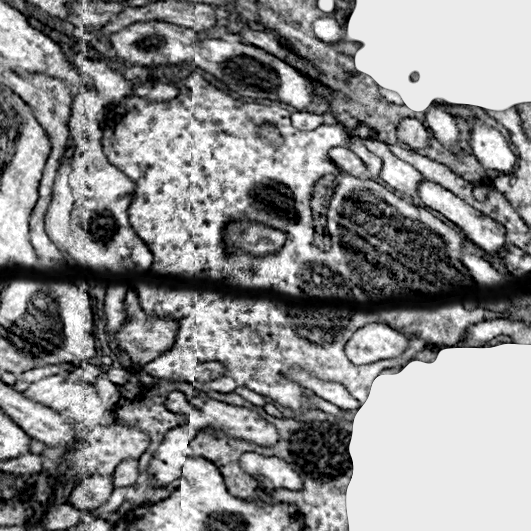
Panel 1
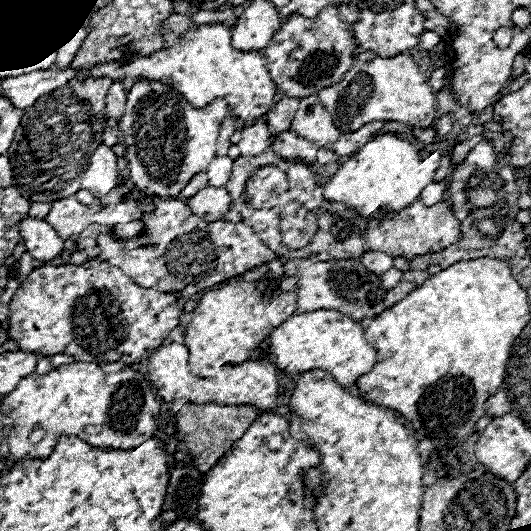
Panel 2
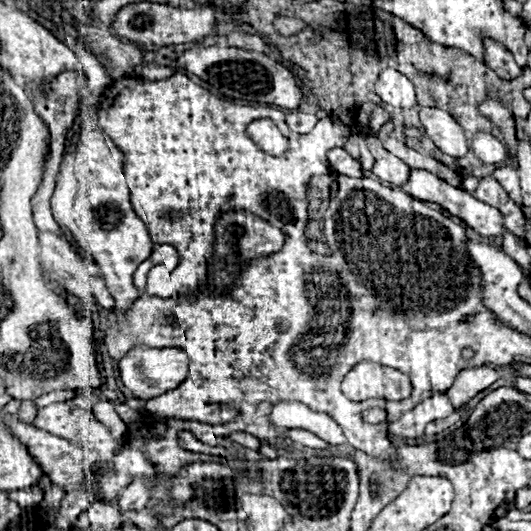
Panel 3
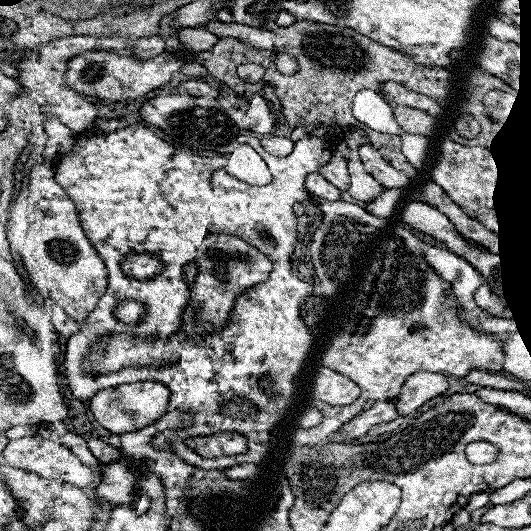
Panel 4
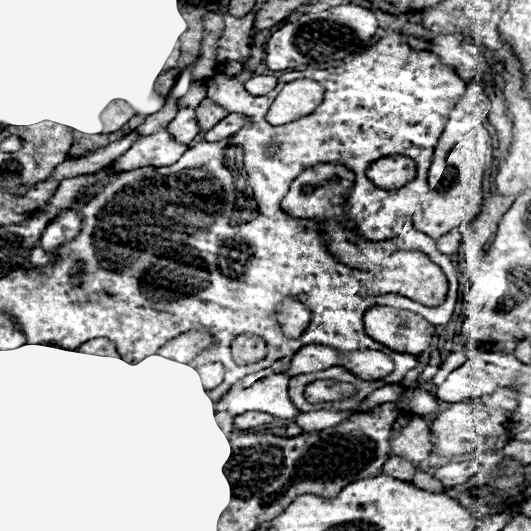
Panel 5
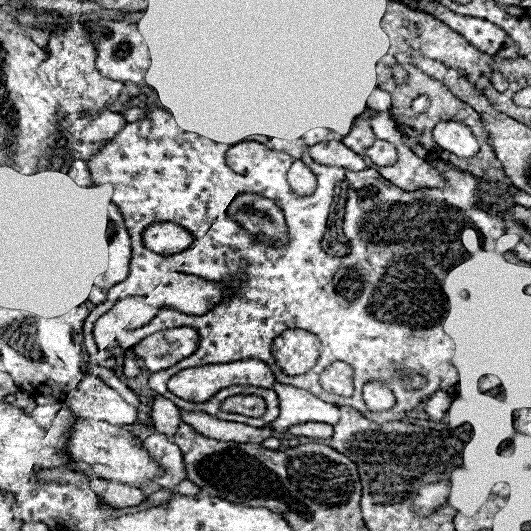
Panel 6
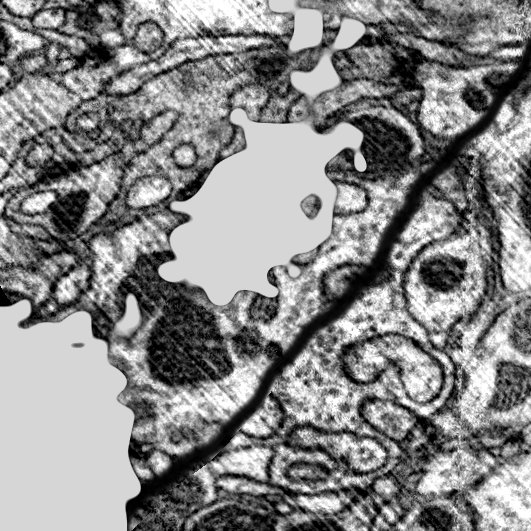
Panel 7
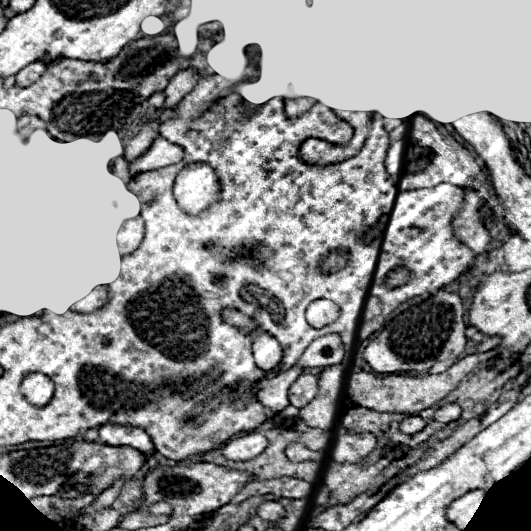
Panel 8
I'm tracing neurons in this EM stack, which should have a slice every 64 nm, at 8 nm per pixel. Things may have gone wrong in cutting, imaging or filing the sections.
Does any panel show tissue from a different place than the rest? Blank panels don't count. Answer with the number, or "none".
2

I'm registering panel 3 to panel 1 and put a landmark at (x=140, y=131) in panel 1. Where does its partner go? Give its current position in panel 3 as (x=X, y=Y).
(x=137, y=104)

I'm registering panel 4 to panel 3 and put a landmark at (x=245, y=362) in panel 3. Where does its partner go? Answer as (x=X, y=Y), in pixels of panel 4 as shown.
(x=241, y=393)

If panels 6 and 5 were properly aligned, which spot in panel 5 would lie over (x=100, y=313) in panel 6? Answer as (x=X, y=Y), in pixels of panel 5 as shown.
(x=442, y=263)

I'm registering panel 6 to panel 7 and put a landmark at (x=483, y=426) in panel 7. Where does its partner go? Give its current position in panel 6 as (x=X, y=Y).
(x=53, y=378)

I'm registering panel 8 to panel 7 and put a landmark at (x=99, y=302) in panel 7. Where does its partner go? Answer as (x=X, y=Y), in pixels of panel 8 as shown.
(x=130, y=402)

